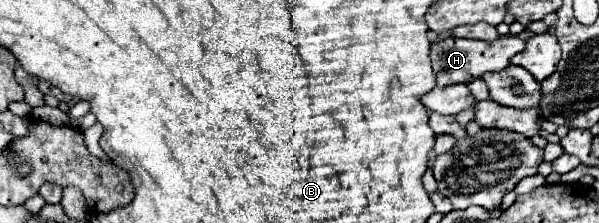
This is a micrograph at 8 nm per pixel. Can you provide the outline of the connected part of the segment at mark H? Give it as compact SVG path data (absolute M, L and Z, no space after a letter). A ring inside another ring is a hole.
M516 35L498 37L496 41L478 41L478 39L460 39L460 37L446 37L440 41L434 41L430 45L430 59L432 69L436 73L436 85L446 87L454 83L470 83L474 79L480 79L488 71L500 71L506 65L510 65L510 57L520 53L524 49L524 41Z

